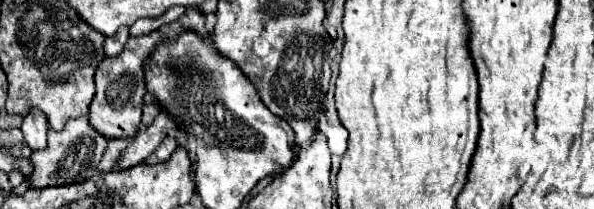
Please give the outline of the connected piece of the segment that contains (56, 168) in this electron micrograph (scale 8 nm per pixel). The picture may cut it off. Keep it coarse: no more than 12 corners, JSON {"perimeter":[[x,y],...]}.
{"perimeter":[[89,116],[47,132],[31,154],[33,188],[79,184],[97,172],[107,138]]}

